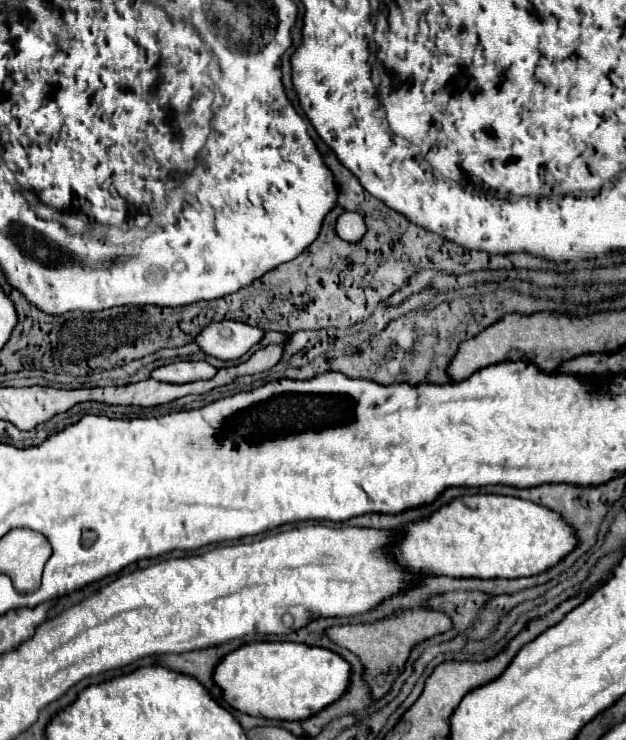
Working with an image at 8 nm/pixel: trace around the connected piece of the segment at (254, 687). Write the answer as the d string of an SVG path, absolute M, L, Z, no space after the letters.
M249 643L227 657L213 671L225 701L247 715L267 719L305 721L329 703L337 701L349 683L349 665L333 651L303 643Z

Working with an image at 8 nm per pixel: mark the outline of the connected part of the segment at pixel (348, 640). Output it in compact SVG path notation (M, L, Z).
M401 609L389 617L383 617L373 623L359 625L337 625L327 629L327 637L339 647L355 653L363 665L363 681L371 689L373 699L381 699L393 685L395 677L403 671L405 661L411 653L411 647L423 639L439 635L451 629L451 619L441 611L433 609Z

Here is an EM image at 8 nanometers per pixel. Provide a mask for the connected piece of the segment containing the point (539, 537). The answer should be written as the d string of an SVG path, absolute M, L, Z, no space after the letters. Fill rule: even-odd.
M463 495L453 499L451 503L443 505L439 511L427 515L425 519L411 521L401 527L403 541L395 545L395 553L399 553L399 561L407 561L411 569L419 569L419 573L427 573L433 577L447 575L447 577L477 577L477 579L515 579L515 577L533 577L543 573L557 561L561 561L567 551L573 549L577 543L573 529L549 509L541 505L533 505L531 501L507 497L507 495Z

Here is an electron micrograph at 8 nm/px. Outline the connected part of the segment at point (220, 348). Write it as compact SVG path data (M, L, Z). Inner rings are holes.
M219 321L203 329L203 333L199 333L195 341L207 355L233 361L243 357L263 337L265 337L263 329L255 329L241 321Z

